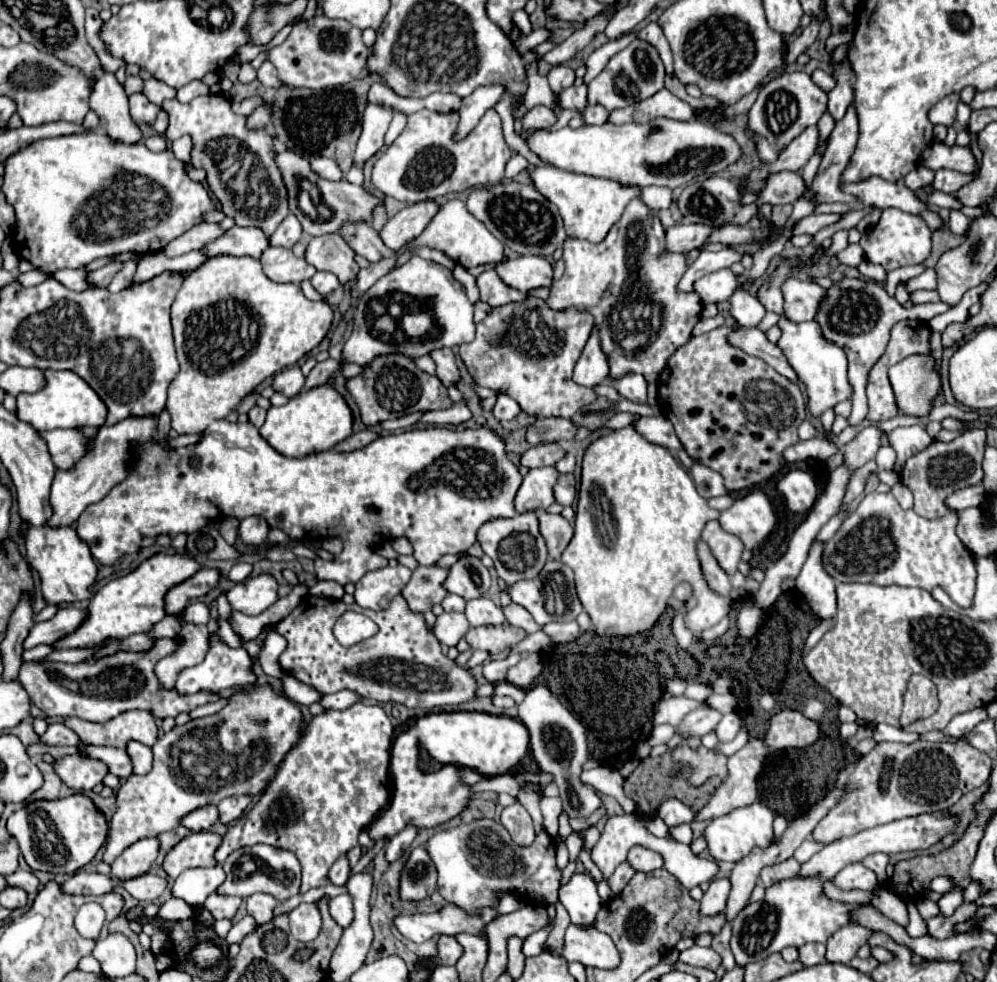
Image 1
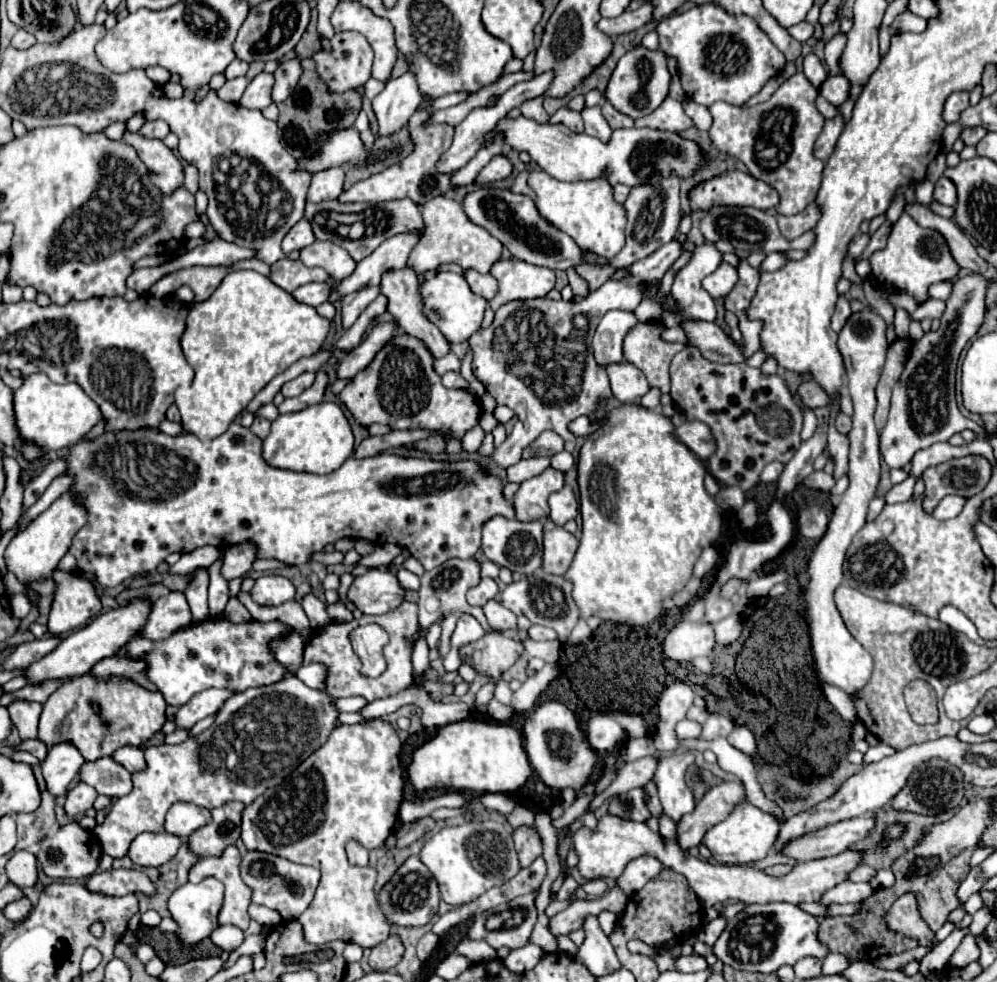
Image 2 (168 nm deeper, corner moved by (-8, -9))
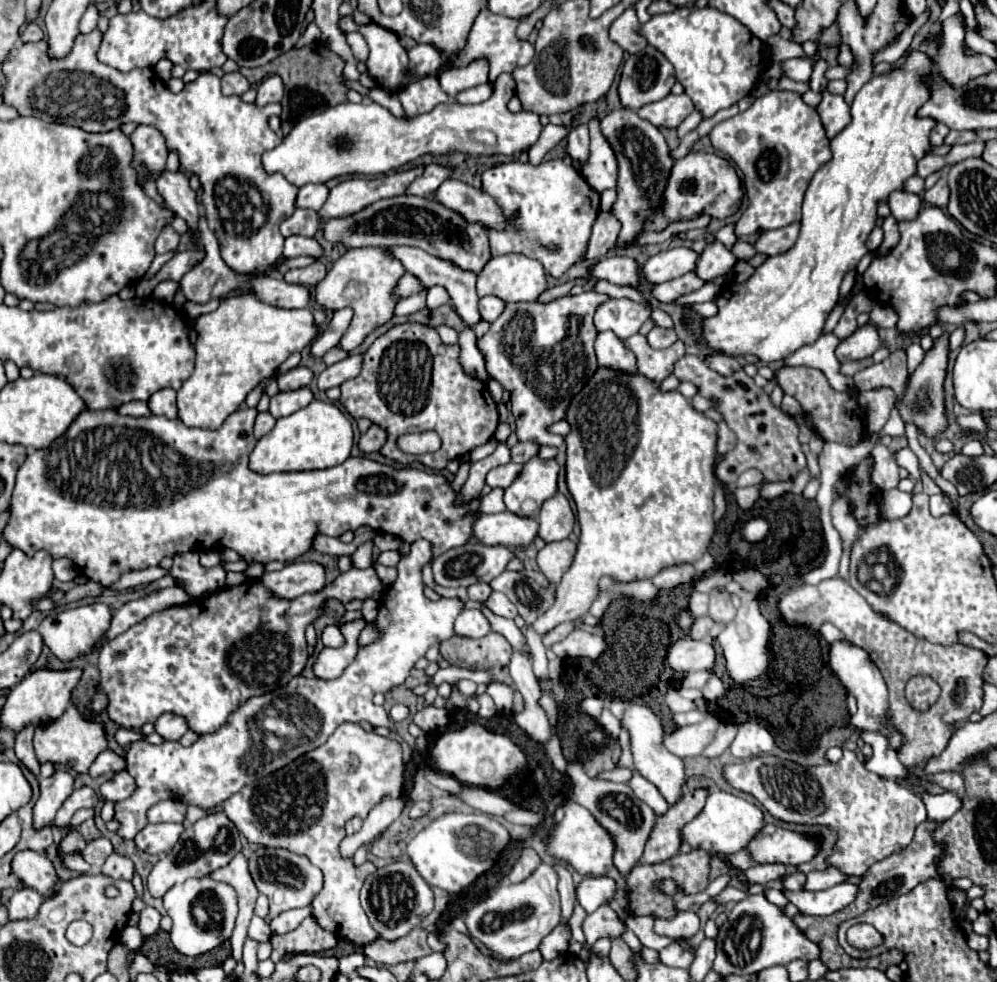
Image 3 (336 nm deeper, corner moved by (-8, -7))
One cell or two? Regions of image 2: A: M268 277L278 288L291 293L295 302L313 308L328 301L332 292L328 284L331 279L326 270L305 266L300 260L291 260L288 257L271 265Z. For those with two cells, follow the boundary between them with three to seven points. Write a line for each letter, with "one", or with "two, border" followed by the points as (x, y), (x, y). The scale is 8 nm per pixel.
A: two, border (327, 283), (324, 281), (309, 282), (289, 292)

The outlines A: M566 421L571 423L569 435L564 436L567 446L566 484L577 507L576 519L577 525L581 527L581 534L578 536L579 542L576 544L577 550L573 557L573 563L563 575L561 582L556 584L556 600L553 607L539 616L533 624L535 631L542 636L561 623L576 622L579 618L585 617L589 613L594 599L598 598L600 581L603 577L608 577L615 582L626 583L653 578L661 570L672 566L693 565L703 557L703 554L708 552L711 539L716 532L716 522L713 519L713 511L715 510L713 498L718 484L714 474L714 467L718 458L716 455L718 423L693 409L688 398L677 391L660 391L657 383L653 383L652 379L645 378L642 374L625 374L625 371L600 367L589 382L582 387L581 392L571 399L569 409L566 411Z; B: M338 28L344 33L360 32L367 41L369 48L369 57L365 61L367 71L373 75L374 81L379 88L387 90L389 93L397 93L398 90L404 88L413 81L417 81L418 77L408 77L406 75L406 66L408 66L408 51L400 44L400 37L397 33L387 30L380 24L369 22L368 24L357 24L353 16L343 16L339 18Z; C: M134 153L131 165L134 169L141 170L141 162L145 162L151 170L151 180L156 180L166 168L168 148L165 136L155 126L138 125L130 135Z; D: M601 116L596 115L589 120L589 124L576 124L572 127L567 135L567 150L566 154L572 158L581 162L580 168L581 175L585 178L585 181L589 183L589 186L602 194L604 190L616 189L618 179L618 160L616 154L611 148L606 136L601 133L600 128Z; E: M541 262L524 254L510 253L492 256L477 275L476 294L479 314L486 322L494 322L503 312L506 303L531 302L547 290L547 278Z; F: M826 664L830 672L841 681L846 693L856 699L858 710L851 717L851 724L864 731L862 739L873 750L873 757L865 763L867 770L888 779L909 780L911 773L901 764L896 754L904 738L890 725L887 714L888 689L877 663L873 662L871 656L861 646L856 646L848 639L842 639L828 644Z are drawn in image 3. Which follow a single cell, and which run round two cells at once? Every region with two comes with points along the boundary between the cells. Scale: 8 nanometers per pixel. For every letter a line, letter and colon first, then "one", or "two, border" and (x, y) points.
A: one
B: one
C: one
D: two, border (588, 125), (588, 156), (583, 165)
E: two, border (480, 297), (490, 294), (496, 295), (506, 302)
F: two, border (864, 731), (866, 729), (879, 730), (888, 738), (888, 743), (896, 750)

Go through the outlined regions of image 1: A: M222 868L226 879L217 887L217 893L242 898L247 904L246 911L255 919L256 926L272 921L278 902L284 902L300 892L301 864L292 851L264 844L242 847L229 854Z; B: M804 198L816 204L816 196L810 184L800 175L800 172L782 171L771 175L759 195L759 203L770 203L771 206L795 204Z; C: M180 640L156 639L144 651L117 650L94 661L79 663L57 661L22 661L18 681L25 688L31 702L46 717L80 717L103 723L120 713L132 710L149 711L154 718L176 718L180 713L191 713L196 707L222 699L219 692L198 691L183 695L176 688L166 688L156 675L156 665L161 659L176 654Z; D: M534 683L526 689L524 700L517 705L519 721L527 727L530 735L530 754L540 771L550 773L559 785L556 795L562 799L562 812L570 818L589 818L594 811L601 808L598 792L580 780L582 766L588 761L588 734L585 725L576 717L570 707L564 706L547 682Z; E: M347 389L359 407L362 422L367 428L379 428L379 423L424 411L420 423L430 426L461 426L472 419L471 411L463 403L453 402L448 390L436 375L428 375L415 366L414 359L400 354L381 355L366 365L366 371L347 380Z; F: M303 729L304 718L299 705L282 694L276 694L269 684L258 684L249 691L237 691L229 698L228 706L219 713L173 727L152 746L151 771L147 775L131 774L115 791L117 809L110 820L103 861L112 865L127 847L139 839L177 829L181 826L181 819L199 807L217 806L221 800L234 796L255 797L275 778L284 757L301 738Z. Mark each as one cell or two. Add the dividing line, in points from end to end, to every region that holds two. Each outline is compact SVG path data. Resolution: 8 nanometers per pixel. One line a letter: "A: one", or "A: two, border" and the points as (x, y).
A: two, border (243, 899), (255, 892), (266, 892), (278, 901)
B: one
C: one
D: one
E: two, border (453, 404), (446, 408), (424, 412)
F: one

